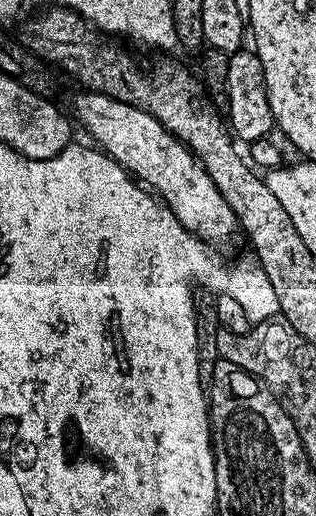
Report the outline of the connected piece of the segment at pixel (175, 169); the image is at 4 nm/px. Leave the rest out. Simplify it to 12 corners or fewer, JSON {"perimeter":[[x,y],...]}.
{"perimeter":[[97,90],[74,114],[185,230],[236,223],[205,166],[151,114]]}

